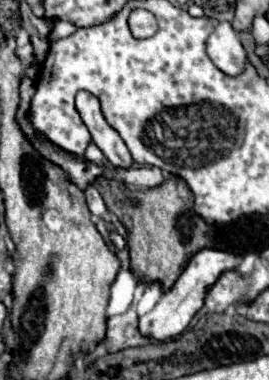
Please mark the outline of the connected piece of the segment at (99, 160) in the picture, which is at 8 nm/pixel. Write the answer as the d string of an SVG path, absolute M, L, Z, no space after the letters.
M89 143L89 145L87 145L85 157L87 157L87 161L91 161L91 163L97 163L97 165L103 165L103 163L105 163L105 157L103 157L101 149L99 149L95 143Z

